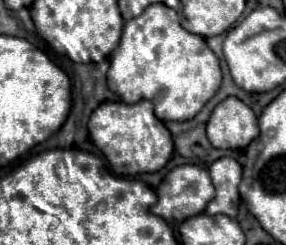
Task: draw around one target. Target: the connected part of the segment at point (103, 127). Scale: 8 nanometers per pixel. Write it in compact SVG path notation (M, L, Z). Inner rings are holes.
M142 100L136 104L102 102L92 112L92 116L88 120L88 130L90 130L92 142L102 150L102 154L108 158L108 162L114 166L114 170L118 170L116 174L120 174L120 176L158 172L160 168L166 166L166 162L170 160L170 156L174 152L172 134L168 132L164 122L156 118L154 106L150 100Z

